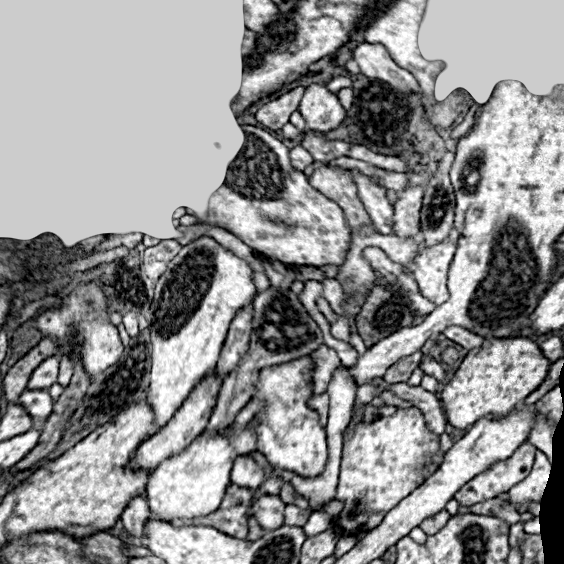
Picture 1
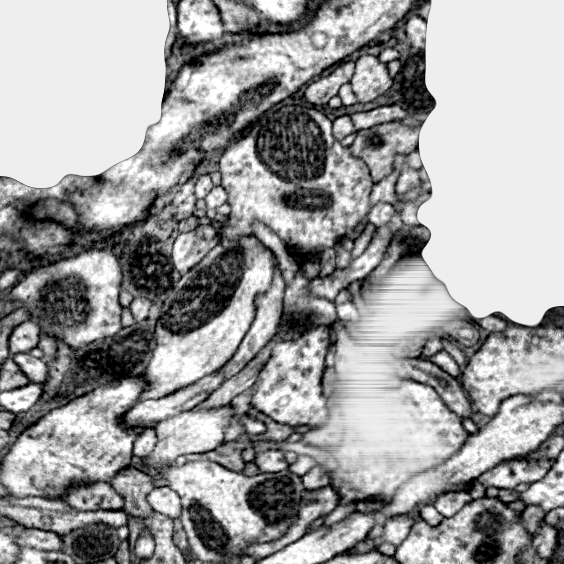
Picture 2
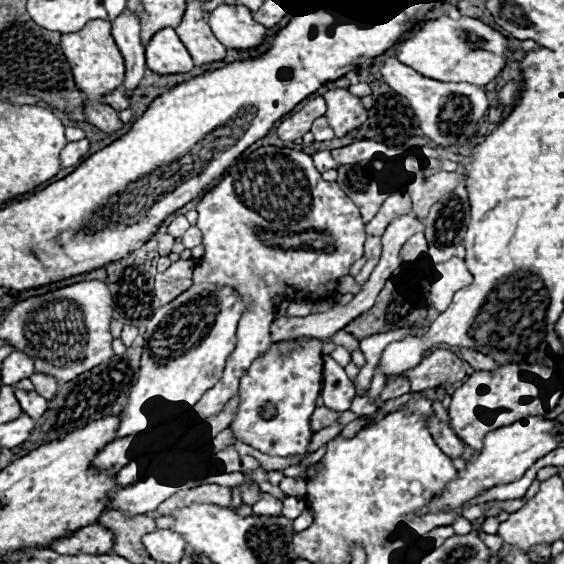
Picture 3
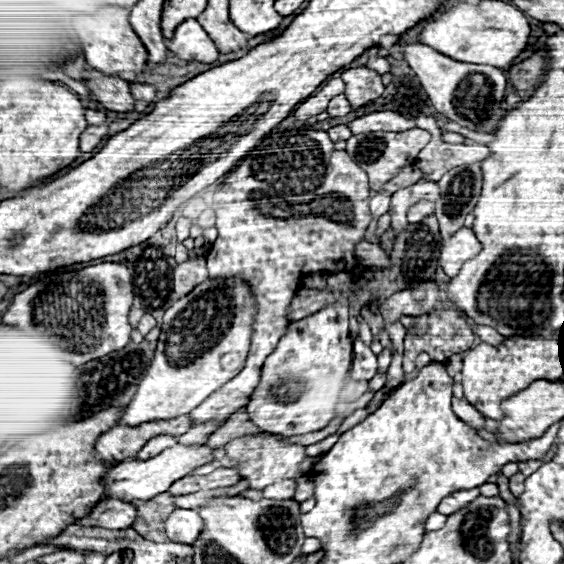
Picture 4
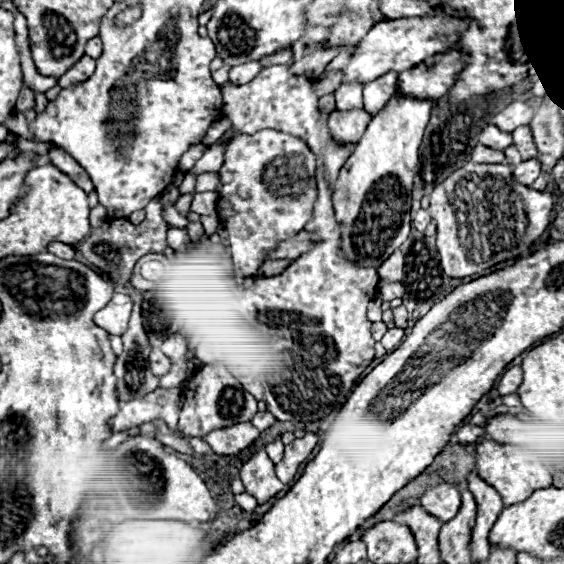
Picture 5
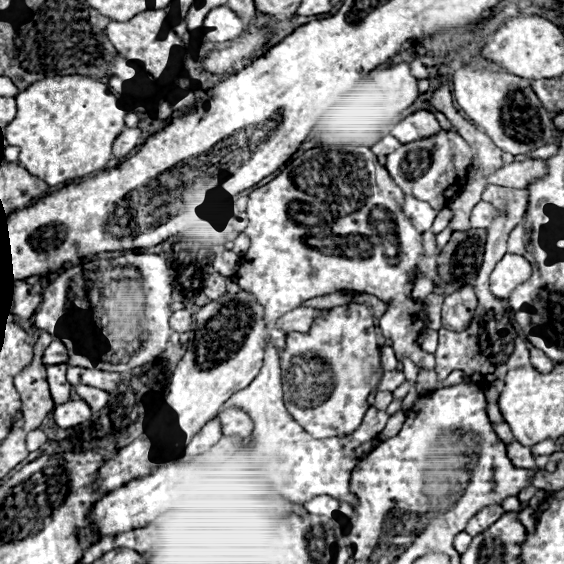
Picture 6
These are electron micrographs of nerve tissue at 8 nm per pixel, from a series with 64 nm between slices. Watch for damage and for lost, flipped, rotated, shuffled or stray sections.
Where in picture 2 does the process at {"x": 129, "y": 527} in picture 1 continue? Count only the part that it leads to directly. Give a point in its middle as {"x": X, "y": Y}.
{"x": 145, "y": 444}

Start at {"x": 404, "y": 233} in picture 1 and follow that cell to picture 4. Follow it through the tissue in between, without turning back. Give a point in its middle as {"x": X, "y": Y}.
{"x": 440, "y": 158}

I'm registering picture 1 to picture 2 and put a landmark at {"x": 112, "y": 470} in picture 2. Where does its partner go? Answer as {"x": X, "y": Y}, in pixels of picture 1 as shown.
{"x": 94, "y": 531}

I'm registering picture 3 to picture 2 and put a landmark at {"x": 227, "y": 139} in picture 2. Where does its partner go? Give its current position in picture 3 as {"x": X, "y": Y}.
{"x": 201, "y": 180}

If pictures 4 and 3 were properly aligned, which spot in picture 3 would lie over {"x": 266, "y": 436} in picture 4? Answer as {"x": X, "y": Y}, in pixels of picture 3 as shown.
{"x": 249, "y": 451}

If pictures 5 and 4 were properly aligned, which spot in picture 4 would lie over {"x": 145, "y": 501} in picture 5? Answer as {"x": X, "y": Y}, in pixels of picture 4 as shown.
{"x": 480, "y": 82}

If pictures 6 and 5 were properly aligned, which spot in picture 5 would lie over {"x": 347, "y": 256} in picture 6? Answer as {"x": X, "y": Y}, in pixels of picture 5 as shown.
{"x": 273, "y": 309}

